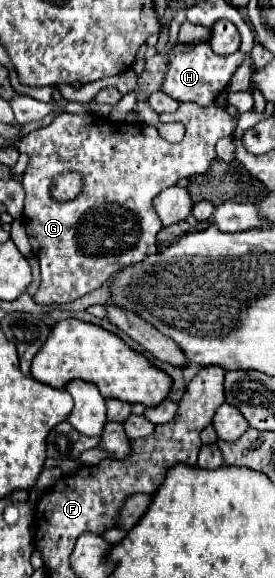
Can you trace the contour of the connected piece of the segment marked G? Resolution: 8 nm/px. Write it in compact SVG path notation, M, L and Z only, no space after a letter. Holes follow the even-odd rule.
M181 104L173 114L161 114L161 122L181 122L185 126L185 136L181 142L167 142L161 138L155 126L147 124L123 124L107 122L99 116L75 116L61 114L49 126L29 132L19 142L19 152L29 154L31 162L23 172L25 188L25 226L29 234L31 248L41 264L41 284L33 300L37 304L65 304L73 302L109 282L121 270L139 264L151 254L157 254L157 232L161 222L153 210L153 198L169 186L175 186L179 178L207 172L215 154L215 144L219 138L231 136L237 128L237 118L227 110L211 104L201 108L197 104ZM65 172L75 172L83 178L83 190L73 200L55 200L49 192L53 180Z

